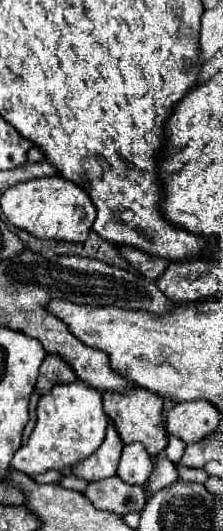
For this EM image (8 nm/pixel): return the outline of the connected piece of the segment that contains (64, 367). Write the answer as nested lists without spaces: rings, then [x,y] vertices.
[[[48,354],[40,366],[36,390],[40,394],[46,394],[52,386],[64,384],[64,382],[74,382],[74,380],[76,380],[76,374],[68,366],[68,362],[60,360],[60,356],[56,356],[56,354]]]

